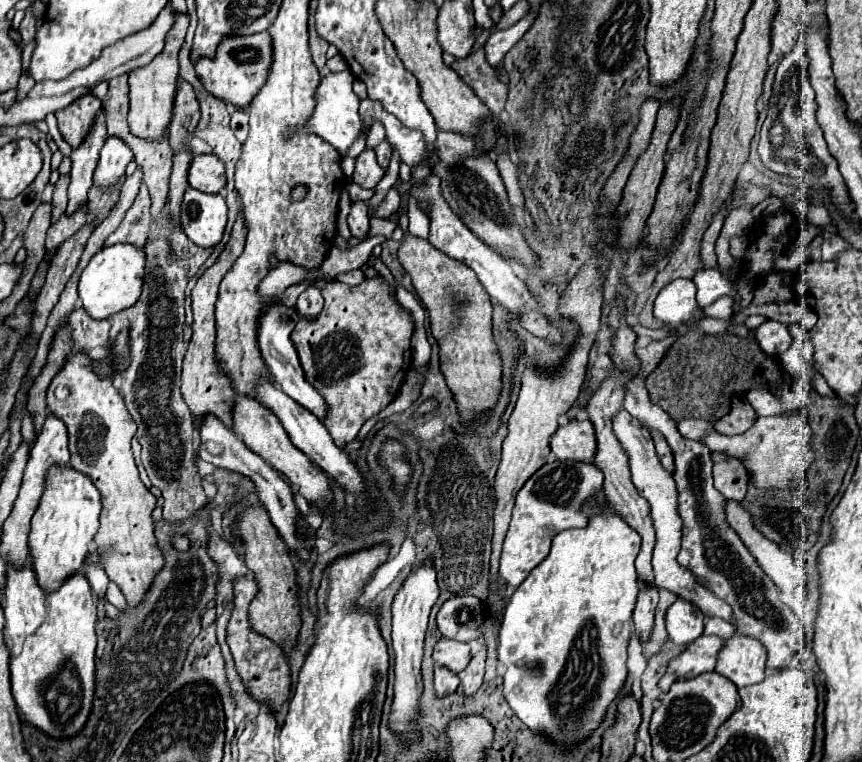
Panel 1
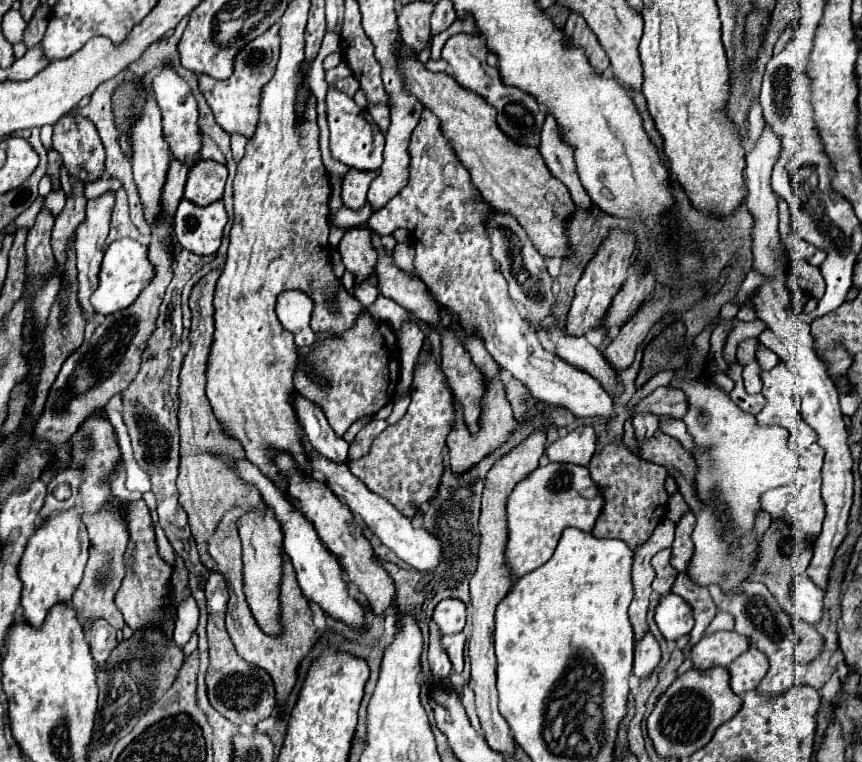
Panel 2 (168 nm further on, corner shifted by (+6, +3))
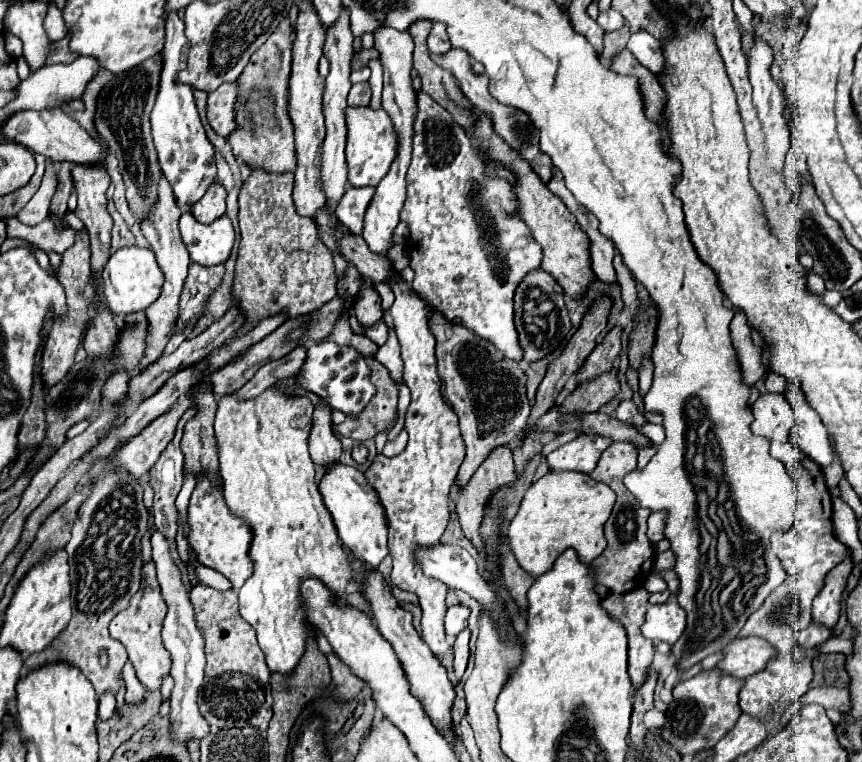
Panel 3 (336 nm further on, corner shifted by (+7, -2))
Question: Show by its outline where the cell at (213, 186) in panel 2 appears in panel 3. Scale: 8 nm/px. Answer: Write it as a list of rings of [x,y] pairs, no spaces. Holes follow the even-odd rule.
[[[217,182],[213,184],[213,188],[209,188],[209,192],[205,192],[205,196],[193,206],[193,216],[201,222],[201,224],[211,224],[217,218],[221,218],[225,214],[225,188]]]

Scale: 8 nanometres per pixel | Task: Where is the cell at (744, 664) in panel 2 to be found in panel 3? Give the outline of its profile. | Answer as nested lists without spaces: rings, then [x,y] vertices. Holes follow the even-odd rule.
[[[759,672],[745,680],[745,686],[739,692],[739,706],[745,714],[765,720],[771,706],[779,702],[783,696],[779,684],[775,684],[775,676],[771,672]]]

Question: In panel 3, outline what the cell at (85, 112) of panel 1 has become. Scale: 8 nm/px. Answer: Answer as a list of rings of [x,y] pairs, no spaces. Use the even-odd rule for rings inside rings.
[[[73,166],[73,180],[75,180],[75,188],[77,188],[77,196],[79,196],[79,204],[77,204],[77,218],[81,218],[87,226],[89,232],[89,240],[91,240],[91,276],[101,280],[101,272],[111,256],[109,248],[111,248],[111,228],[113,228],[113,218],[107,212],[107,198],[105,192],[109,188],[109,174],[107,172],[97,172],[95,168],[77,168]]]

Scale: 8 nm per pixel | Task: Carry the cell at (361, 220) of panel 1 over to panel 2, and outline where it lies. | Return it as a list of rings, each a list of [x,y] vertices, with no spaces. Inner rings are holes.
[[[350,227],[340,245],[344,267],[356,275],[356,281],[368,279],[374,271],[378,251],[372,245],[372,231],[368,227]]]

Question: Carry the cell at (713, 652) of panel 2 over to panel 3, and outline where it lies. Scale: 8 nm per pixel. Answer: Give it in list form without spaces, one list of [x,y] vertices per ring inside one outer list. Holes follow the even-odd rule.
[[[735,638],[723,652],[725,660],[721,660],[717,668],[737,678],[749,678],[753,674],[763,672],[769,660],[777,656],[777,650],[767,640],[757,640],[757,638],[745,638],[745,640]]]

